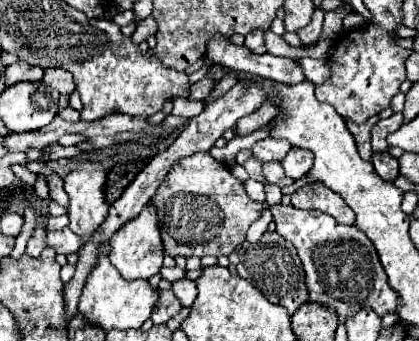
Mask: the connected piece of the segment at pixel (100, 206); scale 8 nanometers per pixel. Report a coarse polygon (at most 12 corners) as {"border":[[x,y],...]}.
{"border":[[101,162],[65,176],[69,228],[85,246],[107,218]]}

